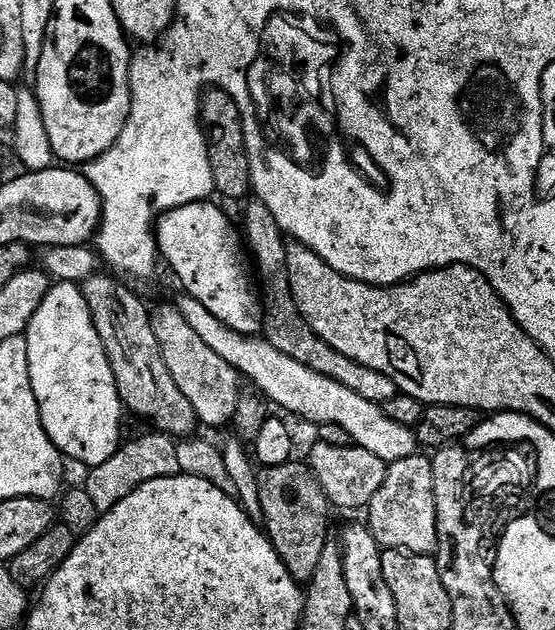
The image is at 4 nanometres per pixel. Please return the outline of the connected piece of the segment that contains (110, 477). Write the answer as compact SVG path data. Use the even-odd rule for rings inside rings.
M152 431L151 436L139 436L136 440L124 443L109 462L101 462L101 466L90 469L86 474L85 487L89 498L97 505L102 514L113 510L117 502L129 498L133 490L145 486L145 482L153 482L157 478L169 478L180 475L177 466L177 443L172 437L164 436L161 432Z

